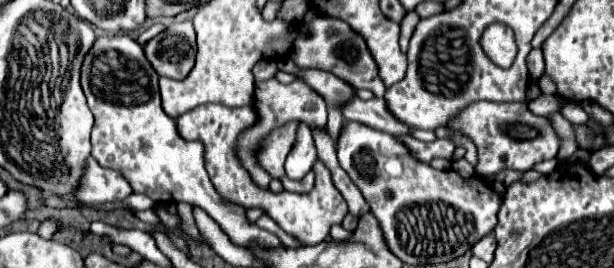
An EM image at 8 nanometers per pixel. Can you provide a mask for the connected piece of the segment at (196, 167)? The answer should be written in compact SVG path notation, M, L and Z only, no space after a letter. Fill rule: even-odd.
M130 36L96 38L82 64L82 90L94 114L92 156L104 166L118 170L136 194L146 194L154 202L188 202L206 210L228 238L238 246L258 242L260 246L280 246L280 240L246 220L244 208L218 196L204 168L204 144L182 140L176 122L160 106L158 74L144 56L142 46Z

